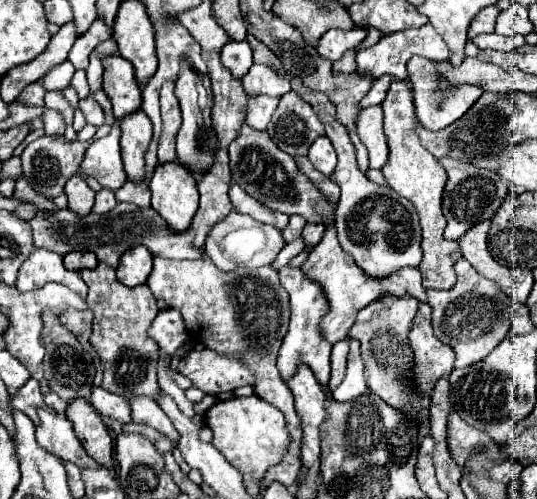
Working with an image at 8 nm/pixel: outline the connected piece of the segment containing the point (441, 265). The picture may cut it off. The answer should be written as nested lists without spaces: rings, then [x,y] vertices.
[[[392,80],[386,100],[382,102],[382,108],[384,108],[384,134],[388,138],[388,148],[390,148],[390,158],[382,168],[384,178],[388,180],[388,186],[396,194],[408,198],[418,210],[420,226],[422,226],[422,252],[424,252],[418,268],[422,272],[424,288],[448,290],[456,282],[454,262],[462,256],[458,244],[444,240],[442,236],[446,228],[446,218],[442,214],[442,192],[444,192],[448,174],[446,170],[442,170],[438,158],[434,158],[420,144],[420,138],[416,134],[416,114],[414,114],[412,92],[408,88],[408,80]]]

